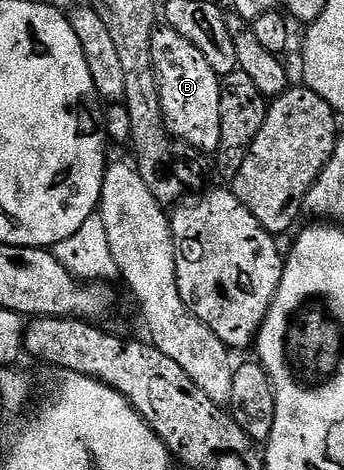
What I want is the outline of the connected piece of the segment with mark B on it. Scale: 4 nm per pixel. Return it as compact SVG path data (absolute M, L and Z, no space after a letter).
M170 28L156 29L151 41L153 68L161 92L161 108L167 132L186 142L192 150L214 155L221 140L221 78L209 68L209 60L193 48L181 32Z

